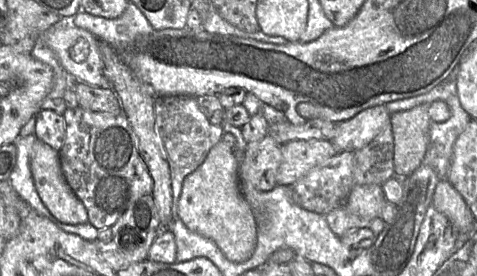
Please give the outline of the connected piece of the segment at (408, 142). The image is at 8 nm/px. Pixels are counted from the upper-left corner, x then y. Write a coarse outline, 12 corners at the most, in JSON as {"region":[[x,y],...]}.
{"region":[[429,104],[391,115],[395,174],[422,163],[432,123]]}

